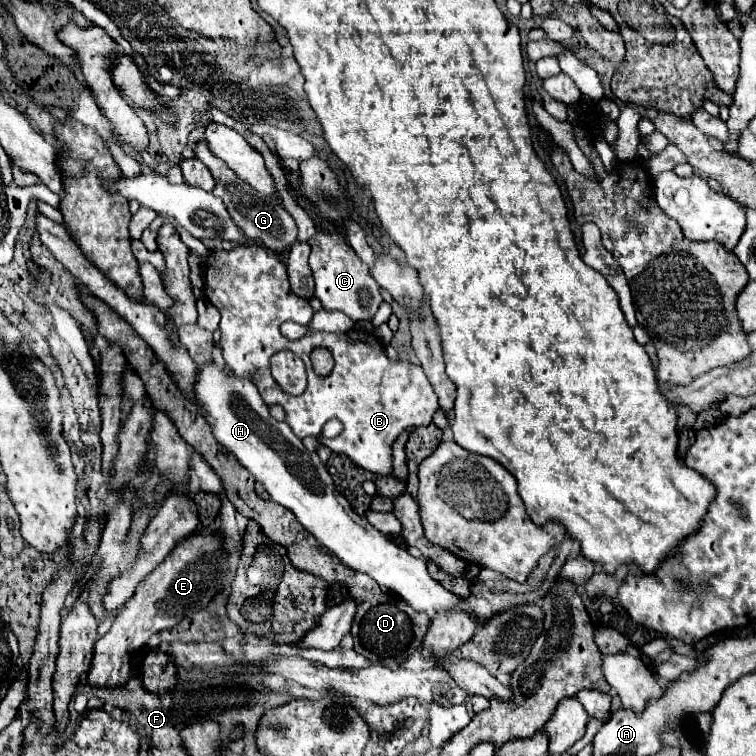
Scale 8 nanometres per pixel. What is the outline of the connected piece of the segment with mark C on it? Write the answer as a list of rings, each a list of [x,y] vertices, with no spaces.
[[[317,228],[317,234],[309,240],[311,256],[309,266],[315,278],[315,296],[321,300],[323,310],[343,312],[351,320],[371,320],[381,304],[379,286],[369,274],[367,264],[363,264],[353,248],[349,248],[345,234],[327,234]]]

